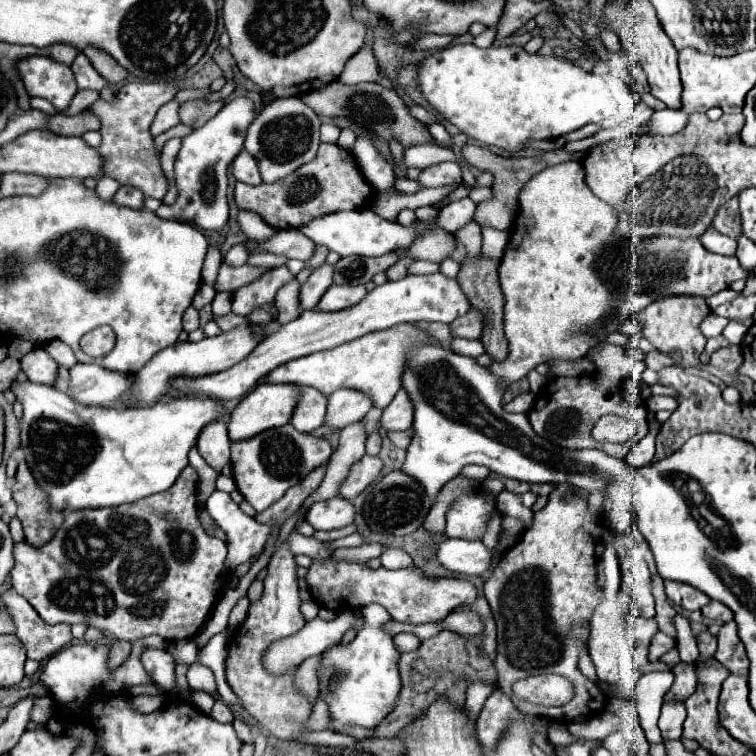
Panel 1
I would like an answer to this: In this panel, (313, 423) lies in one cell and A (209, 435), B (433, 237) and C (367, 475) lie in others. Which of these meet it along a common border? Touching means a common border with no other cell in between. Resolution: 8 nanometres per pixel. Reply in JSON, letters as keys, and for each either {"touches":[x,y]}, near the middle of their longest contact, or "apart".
{"A":"apart","B":"apart","C":"apart"}

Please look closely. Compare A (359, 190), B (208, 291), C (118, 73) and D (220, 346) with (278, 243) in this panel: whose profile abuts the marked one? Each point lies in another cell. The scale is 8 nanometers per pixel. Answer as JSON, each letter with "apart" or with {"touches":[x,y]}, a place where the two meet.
{"A":{"touches":[287,228]},"B":"apart","C":"apart","D":"apart"}

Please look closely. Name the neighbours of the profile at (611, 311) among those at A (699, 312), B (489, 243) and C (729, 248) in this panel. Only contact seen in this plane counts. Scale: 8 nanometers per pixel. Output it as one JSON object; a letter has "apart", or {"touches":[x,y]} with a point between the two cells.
{"A":{"touches":[665,295]},"B":{"touches":[506,245]},"C":{"touches":[713,251]}}

